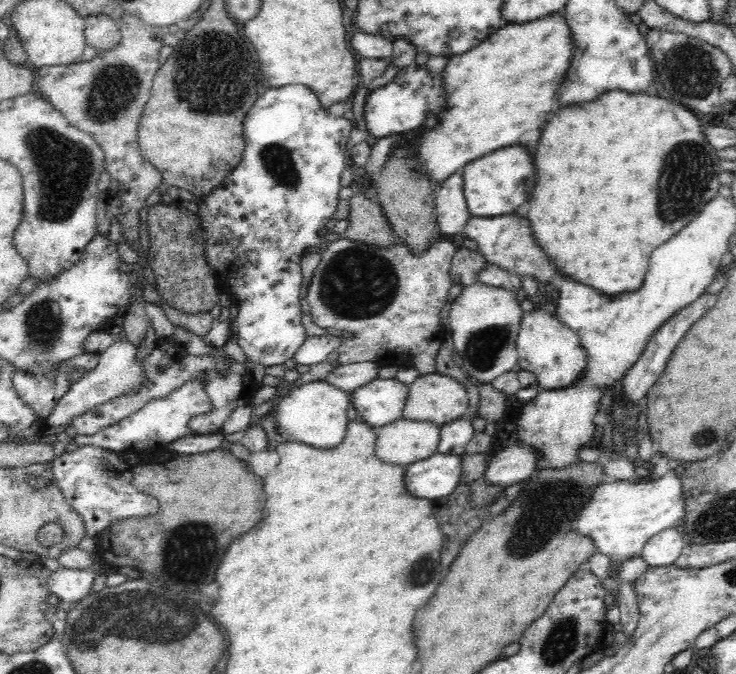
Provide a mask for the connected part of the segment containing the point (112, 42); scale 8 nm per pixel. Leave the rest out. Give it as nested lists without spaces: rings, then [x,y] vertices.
[[[105,14],[90,15],[84,19],[86,43],[97,53],[108,52],[120,42],[120,30],[115,19]]]

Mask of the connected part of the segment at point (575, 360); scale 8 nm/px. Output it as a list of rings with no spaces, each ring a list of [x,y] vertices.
[[[546,310],[524,314],[517,338],[518,364],[532,372],[541,389],[568,388],[575,384],[586,368],[586,349],[576,332],[552,318]]]

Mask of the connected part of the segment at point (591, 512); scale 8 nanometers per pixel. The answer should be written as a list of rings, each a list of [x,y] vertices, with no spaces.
[[[660,468],[649,477],[639,476],[633,480],[618,479],[594,488],[588,506],[576,518],[574,530],[577,534],[591,536],[599,552],[610,557],[609,578],[617,581],[624,564],[641,555],[644,546],[654,535],[678,527],[676,524],[686,516],[685,502],[680,478],[674,470]]]

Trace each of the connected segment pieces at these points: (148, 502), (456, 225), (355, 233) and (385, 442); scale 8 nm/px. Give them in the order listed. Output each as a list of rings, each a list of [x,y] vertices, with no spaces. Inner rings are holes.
[[[92,445],[81,446],[75,451],[55,456],[51,462],[51,467],[53,470],[52,478],[56,479],[58,486],[64,493],[65,501],[83,518],[87,529],[87,536],[96,538],[112,522],[117,523],[118,520],[126,520],[126,518],[134,516],[148,518],[148,514],[158,512],[158,502],[152,502],[154,498],[144,496],[131,484],[131,467],[121,460],[115,451]]]
[[[458,170],[446,180],[439,182],[434,197],[438,234],[442,238],[462,234],[471,217],[464,196],[464,172]]]
[[[356,195],[350,198],[350,207],[352,212],[348,219],[351,220],[345,230],[344,236],[353,241],[360,241],[376,248],[390,248],[395,244],[396,234],[384,215],[380,202],[377,199],[365,197],[365,195]]]
[[[399,418],[377,428],[376,455],[404,467],[438,453],[441,426],[430,421]]]

